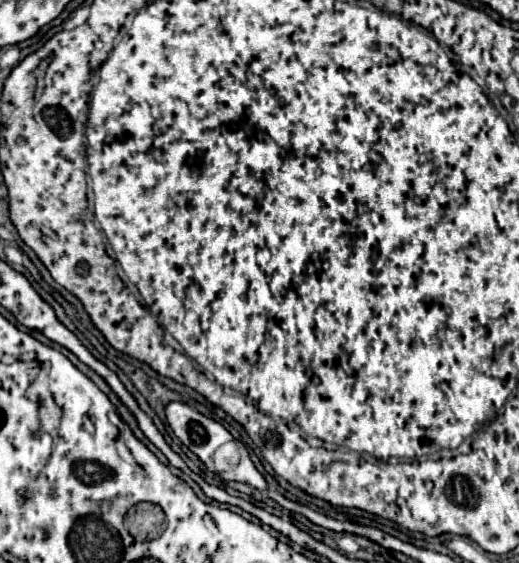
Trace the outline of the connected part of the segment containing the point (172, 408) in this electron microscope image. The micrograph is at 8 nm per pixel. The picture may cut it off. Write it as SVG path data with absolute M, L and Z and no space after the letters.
M170 402L166 406L166 418L180 442L186 444L206 464L208 470L216 472L212 456L218 446L234 442L234 436L222 424L206 418L184 402Z

